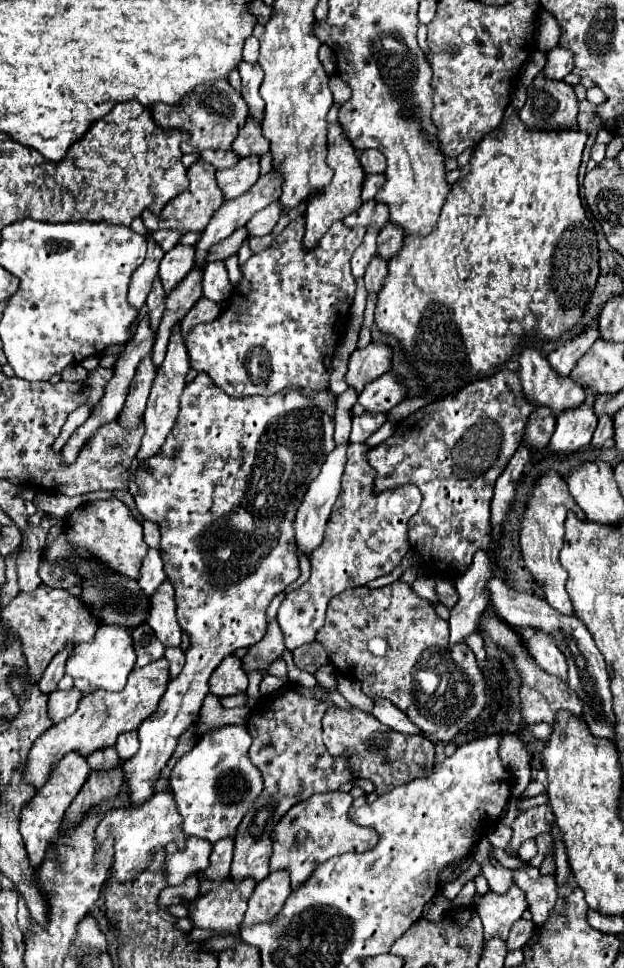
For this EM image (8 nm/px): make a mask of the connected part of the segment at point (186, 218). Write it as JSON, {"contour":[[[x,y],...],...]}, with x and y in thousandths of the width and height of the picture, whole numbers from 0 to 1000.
{"contour":[[[317,164],[304,175],[301,175],[301,185],[304,185],[304,191],[288,199],[282,201],[253,222],[247,222],[240,216],[234,216],[228,220],[228,228],[234,232],[237,239],[253,239],[253,237],[285,237],[285,239],[327,239],[327,235],[333,232],[340,220],[359,210],[359,201],[353,197],[353,193],[346,191],[346,185],[343,185],[343,179],[346,175],[333,168],[327,168],[324,164]]]}

